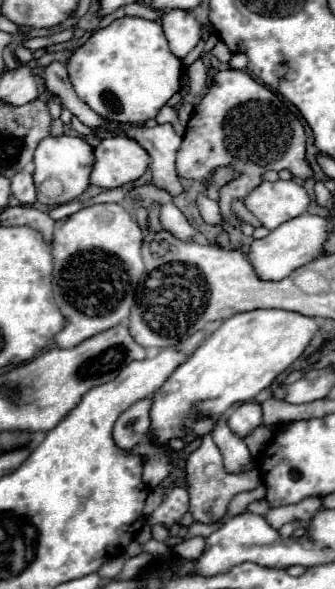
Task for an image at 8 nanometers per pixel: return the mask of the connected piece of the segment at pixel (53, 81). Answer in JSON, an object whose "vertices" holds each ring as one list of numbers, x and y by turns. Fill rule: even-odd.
{"vertices":[[52,62,44,68,44,82,46,82,46,88,60,98,62,106,68,108,82,124,94,128,94,126,100,126,100,124,106,124,104,118,98,118,98,114,94,114,76,94,74,94,74,88,70,86,70,80,68,80,68,72,66,72,66,64,62,62]]}

